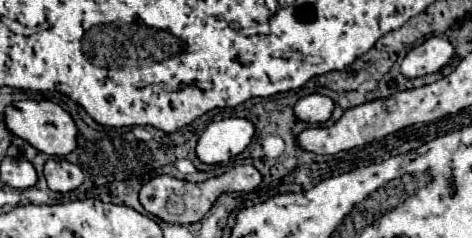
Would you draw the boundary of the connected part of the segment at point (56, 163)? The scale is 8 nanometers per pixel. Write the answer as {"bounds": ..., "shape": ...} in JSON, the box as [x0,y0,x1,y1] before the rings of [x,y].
{"bounds":[43,160,83,192],"shape":[[[47,160],[43,174],[53,192],[71,192],[83,184],[81,168],[67,160]]]}

